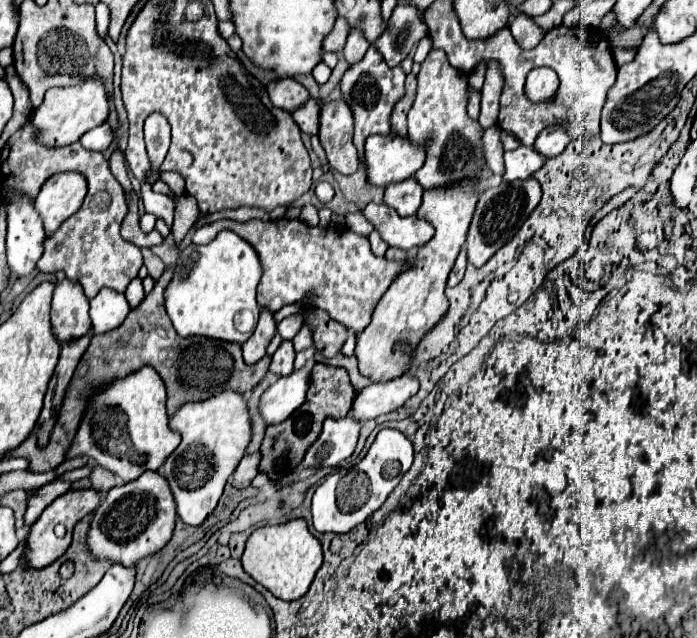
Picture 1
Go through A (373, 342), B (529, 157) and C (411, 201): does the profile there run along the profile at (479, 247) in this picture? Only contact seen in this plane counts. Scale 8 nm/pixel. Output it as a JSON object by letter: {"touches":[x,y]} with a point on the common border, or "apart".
{"A":{"touches":[471,217]},"B":{"touches":[517,179]},"C":"apart"}

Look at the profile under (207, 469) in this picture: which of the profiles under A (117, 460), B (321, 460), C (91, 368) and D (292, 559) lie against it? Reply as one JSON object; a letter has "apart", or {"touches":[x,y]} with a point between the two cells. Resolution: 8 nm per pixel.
{"A":{"touches":[176,446]},"B":"apart","C":{"touches":[207,397]},"D":"apart"}

